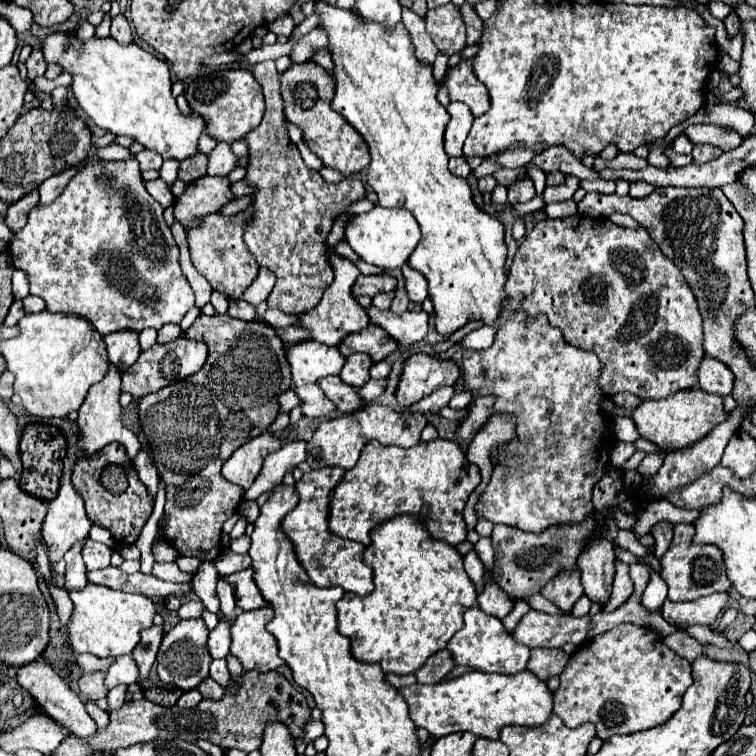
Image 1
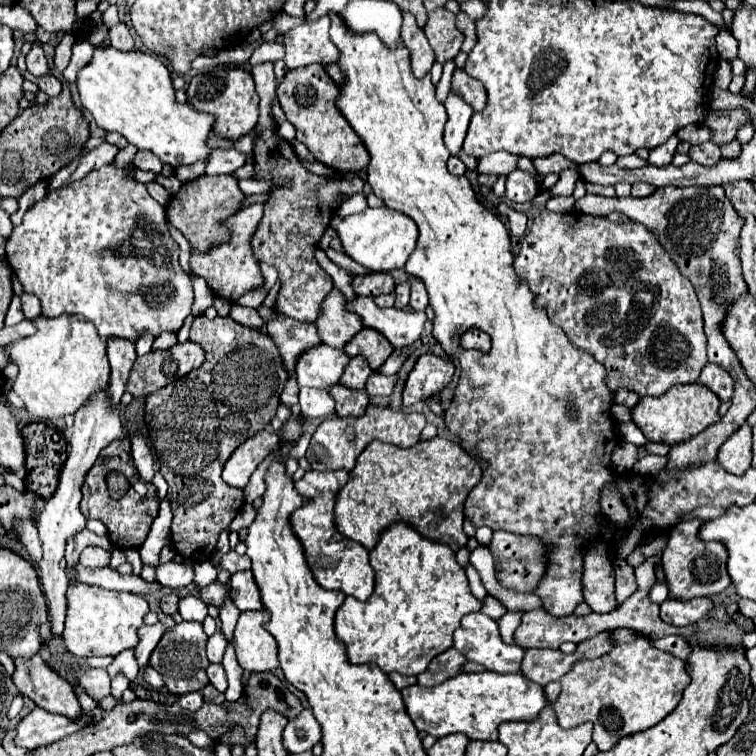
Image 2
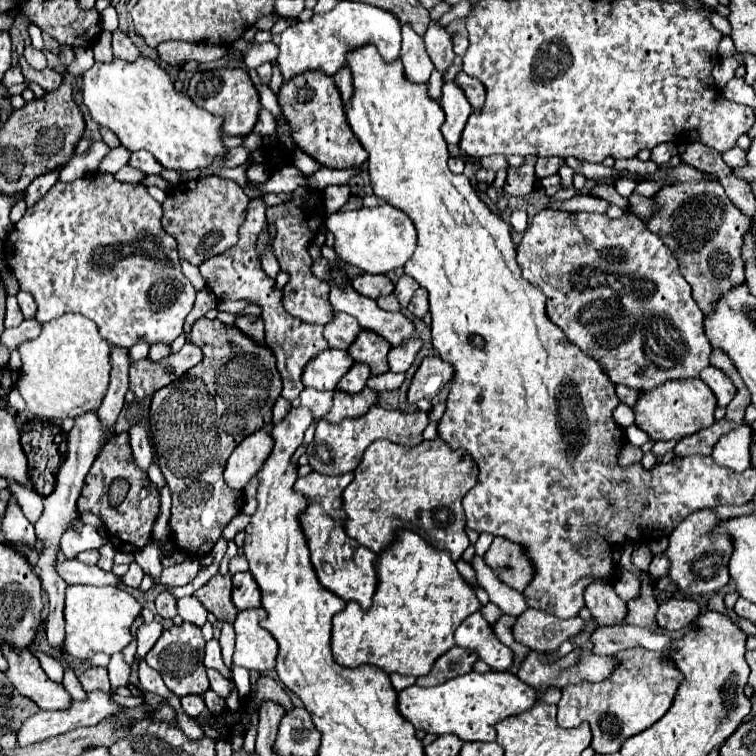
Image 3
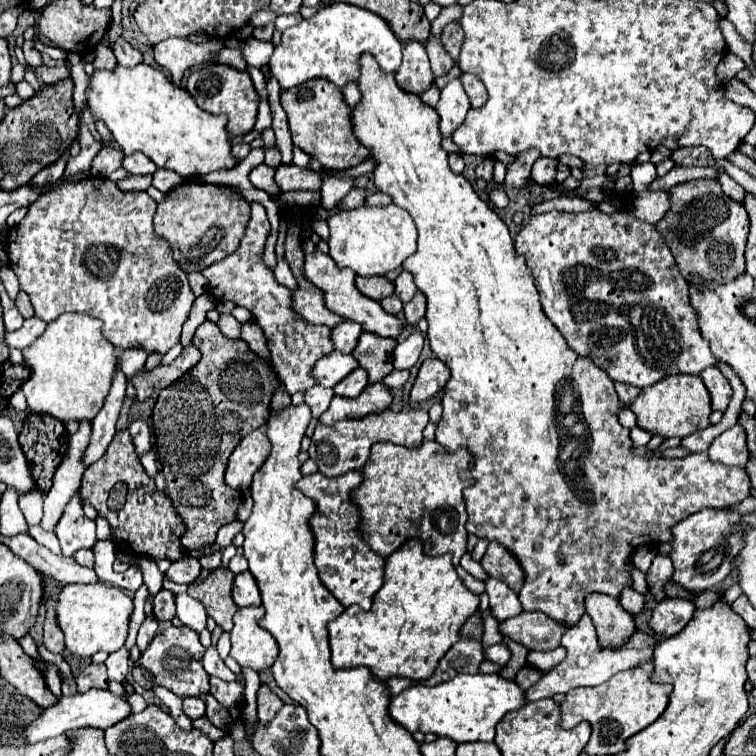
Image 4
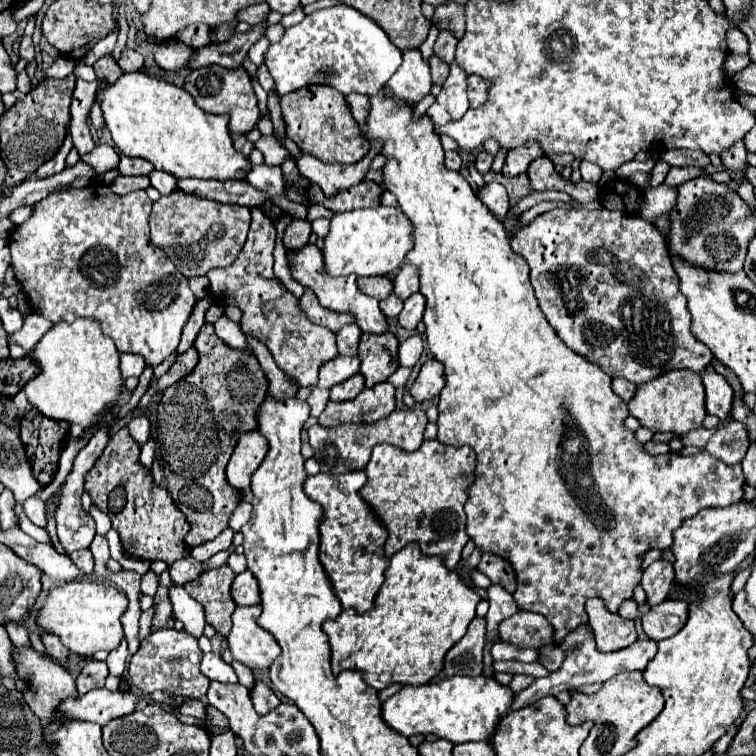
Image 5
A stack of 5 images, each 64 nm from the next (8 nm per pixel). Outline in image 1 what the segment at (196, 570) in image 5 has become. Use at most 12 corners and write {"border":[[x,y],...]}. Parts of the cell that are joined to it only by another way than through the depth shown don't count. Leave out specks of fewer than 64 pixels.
{"border":[[154,562],[152,574],[168,582],[190,582],[176,562]]}

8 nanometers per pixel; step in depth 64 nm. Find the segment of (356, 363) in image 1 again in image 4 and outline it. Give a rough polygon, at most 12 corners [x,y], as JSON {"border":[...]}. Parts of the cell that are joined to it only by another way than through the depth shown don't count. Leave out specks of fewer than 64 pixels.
{"border":[[364,368],[352,370],[334,394],[352,398],[368,384]]}

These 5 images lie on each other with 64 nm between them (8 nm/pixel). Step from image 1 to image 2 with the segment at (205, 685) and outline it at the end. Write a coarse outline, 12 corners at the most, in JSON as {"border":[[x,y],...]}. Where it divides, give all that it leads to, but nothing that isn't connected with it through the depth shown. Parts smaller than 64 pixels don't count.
{"border":[[212,684],[204,686],[200,692],[204,702],[224,702],[224,694]]}

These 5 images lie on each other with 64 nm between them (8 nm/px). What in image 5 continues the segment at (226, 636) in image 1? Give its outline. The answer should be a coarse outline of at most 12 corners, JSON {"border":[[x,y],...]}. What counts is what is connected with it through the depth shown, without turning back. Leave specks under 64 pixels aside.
{"border":[[214,652],[204,654],[200,670],[224,684],[238,682],[232,666]]}

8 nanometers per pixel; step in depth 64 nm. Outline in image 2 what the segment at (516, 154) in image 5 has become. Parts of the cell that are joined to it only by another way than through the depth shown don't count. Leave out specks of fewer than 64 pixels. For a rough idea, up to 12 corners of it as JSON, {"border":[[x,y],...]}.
{"border":[[514,170],[506,180],[510,202],[528,202],[538,194],[534,178]]}

